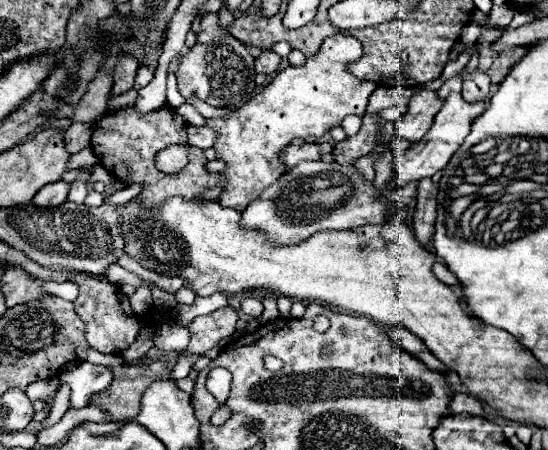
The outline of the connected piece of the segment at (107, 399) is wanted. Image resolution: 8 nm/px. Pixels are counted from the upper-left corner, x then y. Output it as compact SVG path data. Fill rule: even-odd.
M152 360L134 366L116 366L112 384L92 398L92 404L98 404L106 410L112 420L130 420L140 412L140 400L144 390L154 380L170 380L172 372L166 368L164 360Z

